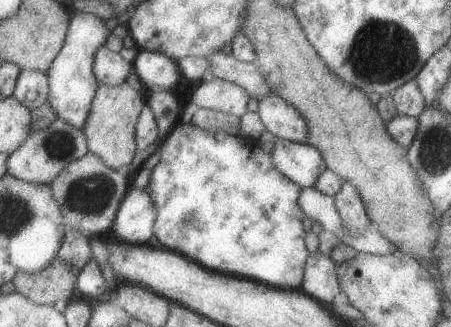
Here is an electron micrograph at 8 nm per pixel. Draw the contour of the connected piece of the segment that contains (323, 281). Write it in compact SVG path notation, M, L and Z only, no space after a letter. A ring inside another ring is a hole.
M321 249L309 256L302 289L321 302L331 303L342 290L337 273L339 264L321 253Z

